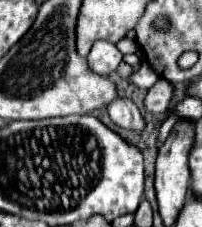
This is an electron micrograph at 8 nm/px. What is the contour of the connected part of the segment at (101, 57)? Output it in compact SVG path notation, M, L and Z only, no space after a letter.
M96 42L88 54L88 68L98 74L98 76L108 76L112 74L118 64L122 62L120 50L112 42Z

